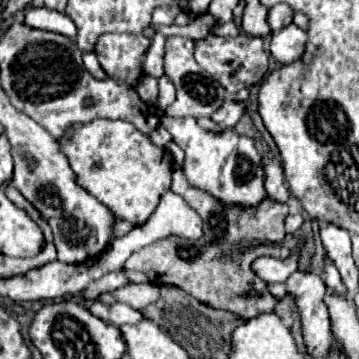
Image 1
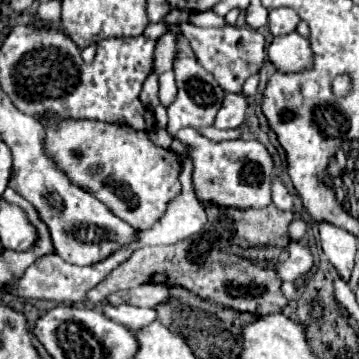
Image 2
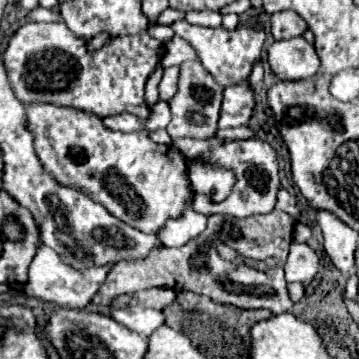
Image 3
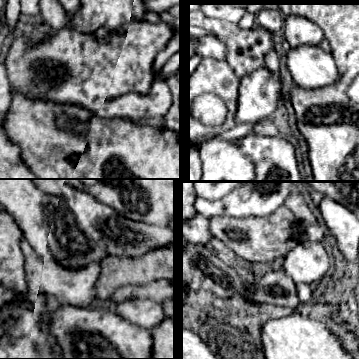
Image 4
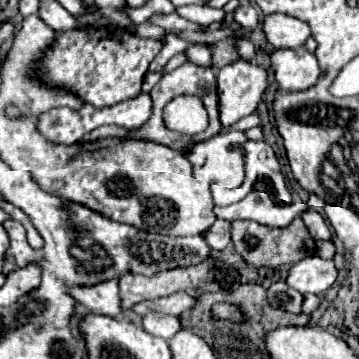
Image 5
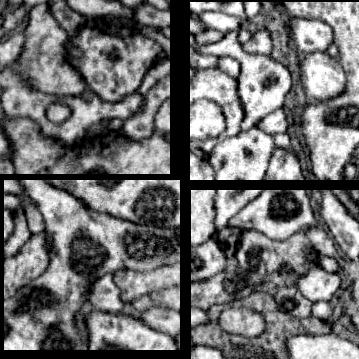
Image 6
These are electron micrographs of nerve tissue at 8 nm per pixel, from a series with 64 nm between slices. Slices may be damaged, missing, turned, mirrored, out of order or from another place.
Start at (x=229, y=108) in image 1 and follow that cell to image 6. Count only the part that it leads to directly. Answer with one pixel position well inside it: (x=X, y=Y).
(x=263, y=85)

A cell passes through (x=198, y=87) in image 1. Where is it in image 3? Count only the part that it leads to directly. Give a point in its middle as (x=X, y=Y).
(x=198, y=93)

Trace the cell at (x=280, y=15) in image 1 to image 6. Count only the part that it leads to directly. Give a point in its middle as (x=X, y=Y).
(x=310, y=36)

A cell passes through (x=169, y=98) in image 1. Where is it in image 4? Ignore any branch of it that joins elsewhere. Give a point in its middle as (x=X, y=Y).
(x=170, y=70)

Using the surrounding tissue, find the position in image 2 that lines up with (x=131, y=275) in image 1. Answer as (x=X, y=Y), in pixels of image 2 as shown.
(x=134, y=275)

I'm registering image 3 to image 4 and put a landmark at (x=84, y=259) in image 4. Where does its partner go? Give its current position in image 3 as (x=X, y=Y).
(x=89, y=270)

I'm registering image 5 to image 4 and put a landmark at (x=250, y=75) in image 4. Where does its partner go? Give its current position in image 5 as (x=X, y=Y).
(x=226, y=77)

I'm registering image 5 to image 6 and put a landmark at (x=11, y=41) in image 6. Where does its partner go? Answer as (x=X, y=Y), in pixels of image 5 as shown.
(x=8, y=49)

